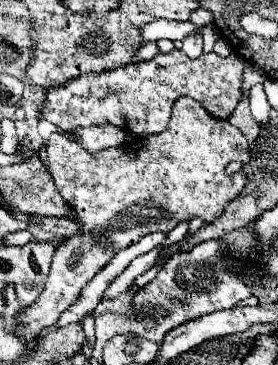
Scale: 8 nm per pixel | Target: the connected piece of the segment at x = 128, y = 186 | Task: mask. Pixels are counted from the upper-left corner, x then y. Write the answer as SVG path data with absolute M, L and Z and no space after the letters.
M188 97L176 101L176 105L172 107L172 117L168 127L158 135L140 137L132 143L124 143L114 149L102 149L90 153L80 143L54 133L50 137L46 153L50 159L52 179L58 191L62 193L62 197L74 209L76 221L82 225L82 233L60 241L42 295L34 301L34 307L28 307L26 311L22 311L22 315L18 315L18 335L22 335L26 343L30 343L44 327L50 327L50 323L54 323L54 319L58 319L60 313L78 299L82 285L86 285L90 277L94 277L122 247L128 247L134 241L154 231L168 233L180 221L190 221L194 217L200 217L204 219L204 223L212 223L212 219L220 217L226 205L236 195L240 195L246 185L246 173L236 171L228 175L226 165L232 161L246 165L250 159L248 141L242 135L242 131L230 125L228 121L208 115L200 103Z

